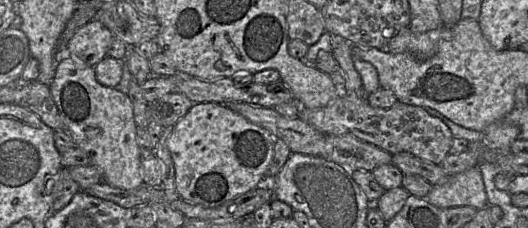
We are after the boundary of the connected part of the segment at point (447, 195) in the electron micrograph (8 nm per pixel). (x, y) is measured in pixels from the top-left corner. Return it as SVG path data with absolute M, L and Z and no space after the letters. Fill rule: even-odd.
M479 166L448 176L446 182L433 185L426 199L440 209L472 206L479 210L489 206Z

